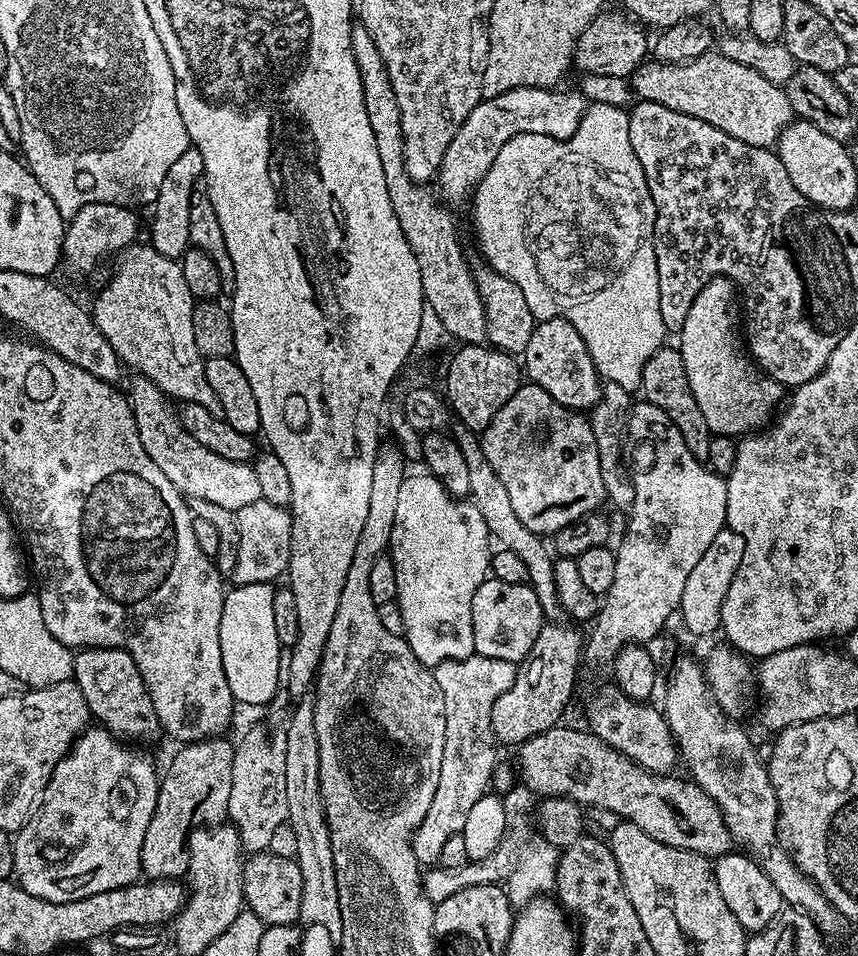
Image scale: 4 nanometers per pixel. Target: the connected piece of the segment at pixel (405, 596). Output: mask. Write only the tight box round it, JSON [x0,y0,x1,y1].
[390,474,494,669]

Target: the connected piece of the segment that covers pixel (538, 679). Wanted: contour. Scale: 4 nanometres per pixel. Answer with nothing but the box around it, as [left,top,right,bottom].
[490,622,586,746]

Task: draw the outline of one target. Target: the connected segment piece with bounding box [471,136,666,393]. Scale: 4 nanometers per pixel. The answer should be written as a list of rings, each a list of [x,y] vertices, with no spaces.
[[[518,137],[510,138],[510,142],[506,142],[506,146],[502,146],[502,150],[498,150],[498,158],[494,158],[494,166],[490,166],[490,170],[486,170],[486,174],[482,179],[480,179],[479,184],[476,185],[474,189],[474,199],[471,201],[472,204],[472,224],[476,227],[476,236],[480,239],[480,252],[484,255],[483,263],[487,267],[492,268],[498,274],[502,274],[506,278],[510,278],[510,282],[514,282],[514,286],[518,286],[518,290],[522,290],[522,298],[526,298],[526,306],[530,306],[530,314],[537,320],[537,322],[542,320],[549,320],[555,316],[561,316],[566,318],[574,326],[574,330],[578,330],[578,334],[582,334],[582,342],[586,342],[586,350],[590,350],[590,358],[594,362],[596,371],[600,373],[604,380],[609,380],[614,382],[614,386],[622,386],[622,390],[627,392],[635,393],[640,387],[642,382],[642,370],[646,366],[646,362],[655,354],[658,349],[665,347],[666,340],[664,340],[664,335],[666,335],[666,329],[664,323],[662,322],[662,310],[658,310],[658,262],[656,261],[656,255],[654,254],[654,242],[652,241],[652,235],[656,229],[656,203],[652,197],[652,190],[649,188],[646,178],[644,177],[644,171],[642,170],[642,162],[637,162],[637,164],[630,164],[630,168],[620,168],[620,176],[618,176],[618,182],[610,182],[606,186],[606,190],[580,190],[580,186],[562,186],[560,180],[554,180],[550,178],[550,172],[548,172],[548,178],[544,176],[544,168],[536,168],[536,162],[526,162],[526,152],[522,152],[526,140],[520,140],[518,142]]]

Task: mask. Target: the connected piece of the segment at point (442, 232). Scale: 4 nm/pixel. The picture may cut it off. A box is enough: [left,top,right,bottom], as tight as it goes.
[350,26,488,345]

